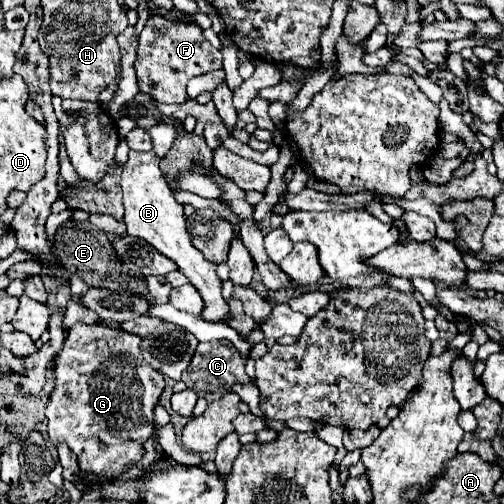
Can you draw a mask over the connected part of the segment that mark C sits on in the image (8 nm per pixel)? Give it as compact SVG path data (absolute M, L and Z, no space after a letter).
M221 340L221 342L199 344L197 350L195 350L195 356L193 356L189 368L183 372L181 380L199 398L205 398L207 402L213 402L213 400L223 398L235 382L241 382L241 384L249 382L249 376L245 374L245 360L241 358L241 354L227 340Z

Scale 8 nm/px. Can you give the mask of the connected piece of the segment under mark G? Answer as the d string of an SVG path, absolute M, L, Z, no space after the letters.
M77 324L69 330L69 336L63 344L63 350L57 356L55 366L55 390L49 396L49 404L45 406L49 438L57 444L59 440L67 442L67 446L77 454L79 460L79 478L89 484L105 484L117 480L123 472L135 466L141 460L143 444L153 436L155 416L153 410L159 404L159 396L163 392L165 380L153 370L145 360L141 360L139 350L141 338L129 332L121 332L119 328L107 324L83 326Z

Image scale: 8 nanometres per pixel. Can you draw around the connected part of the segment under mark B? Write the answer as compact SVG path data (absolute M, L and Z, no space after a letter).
M129 152L129 162L121 170L121 188L123 188L123 204L125 204L125 226L127 234L137 236L151 244L159 254L173 260L193 284L201 298L203 298L203 312L201 318L207 322L227 322L231 318L231 310L221 296L221 280L215 274L215 268L201 252L191 244L191 238L185 228L183 218L183 206L173 198L173 190L167 186L161 168L159 168L159 156L151 152Z

